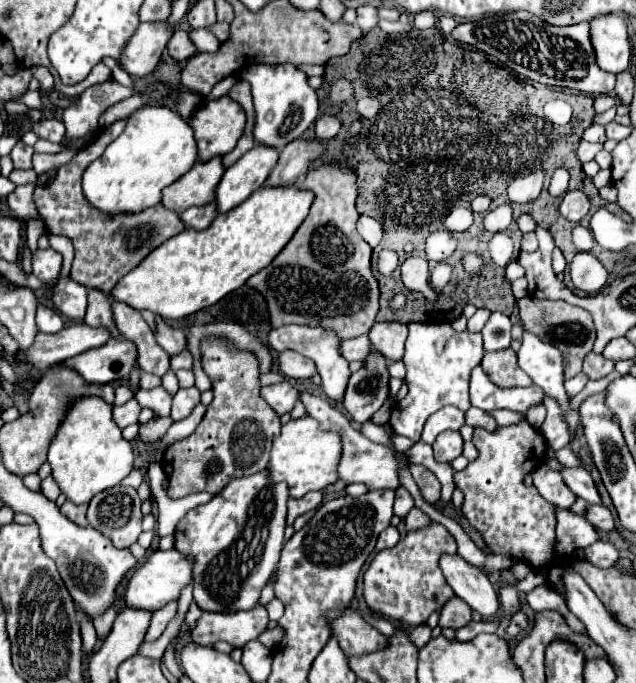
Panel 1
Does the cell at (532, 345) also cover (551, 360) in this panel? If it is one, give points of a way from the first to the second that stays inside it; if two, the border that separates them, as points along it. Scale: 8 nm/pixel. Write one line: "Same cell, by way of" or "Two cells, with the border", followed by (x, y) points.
Same cell, by way of (546, 349)

